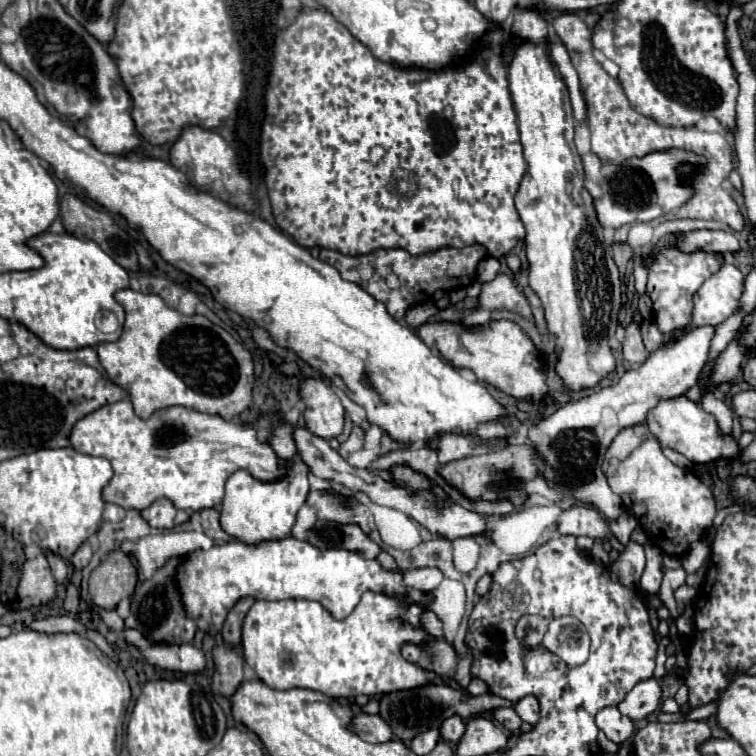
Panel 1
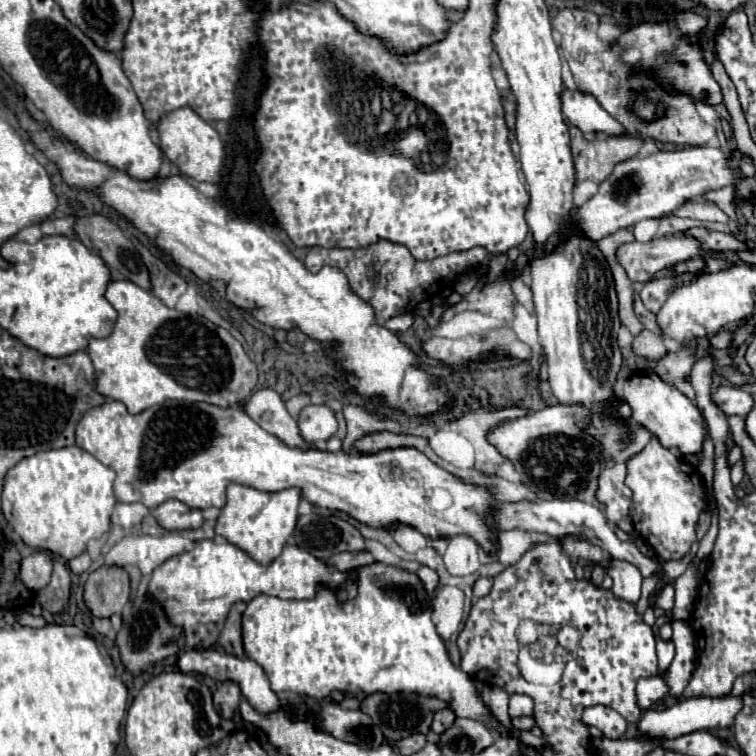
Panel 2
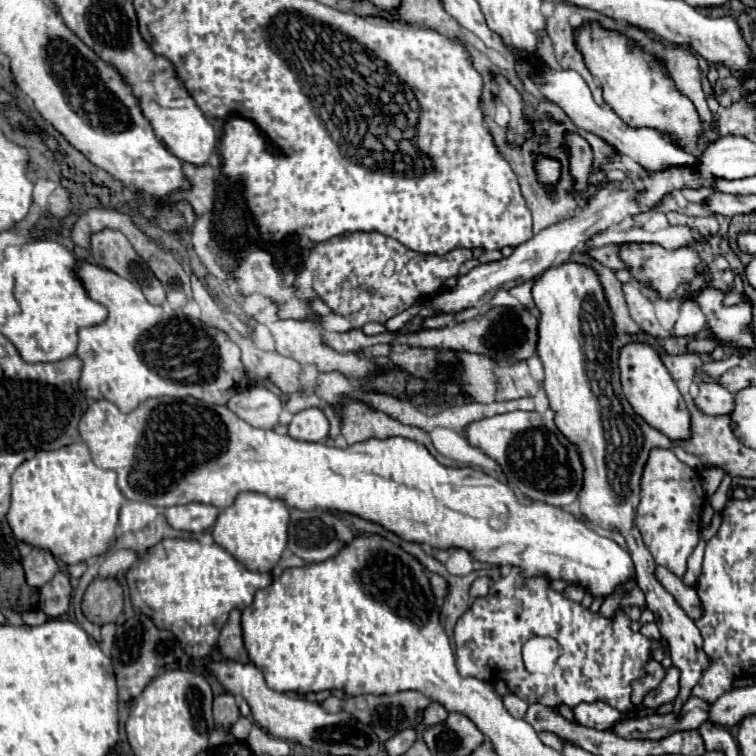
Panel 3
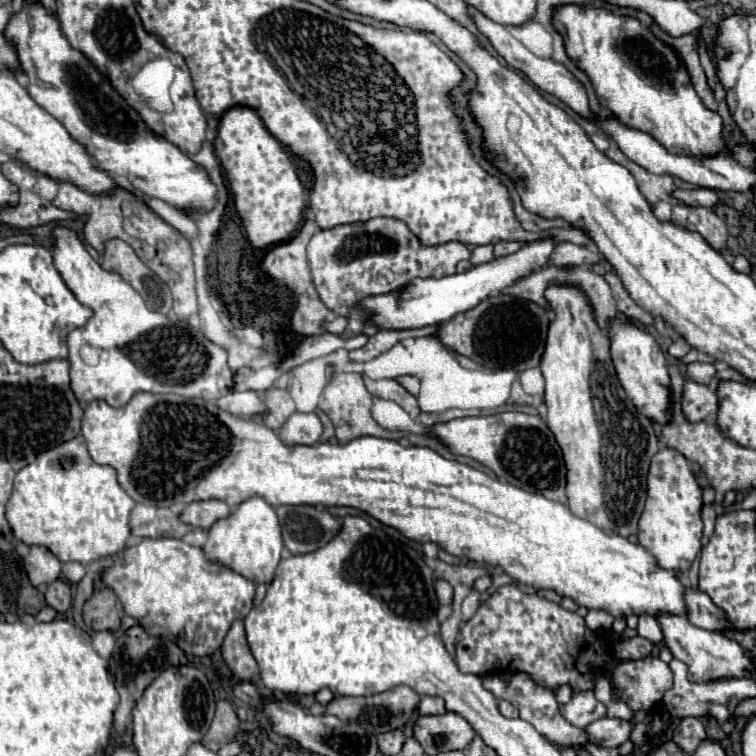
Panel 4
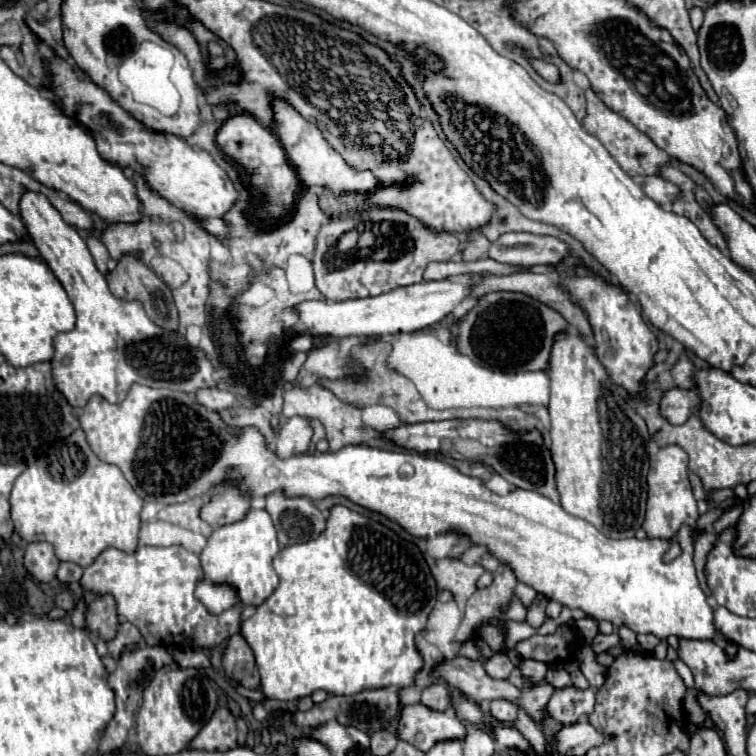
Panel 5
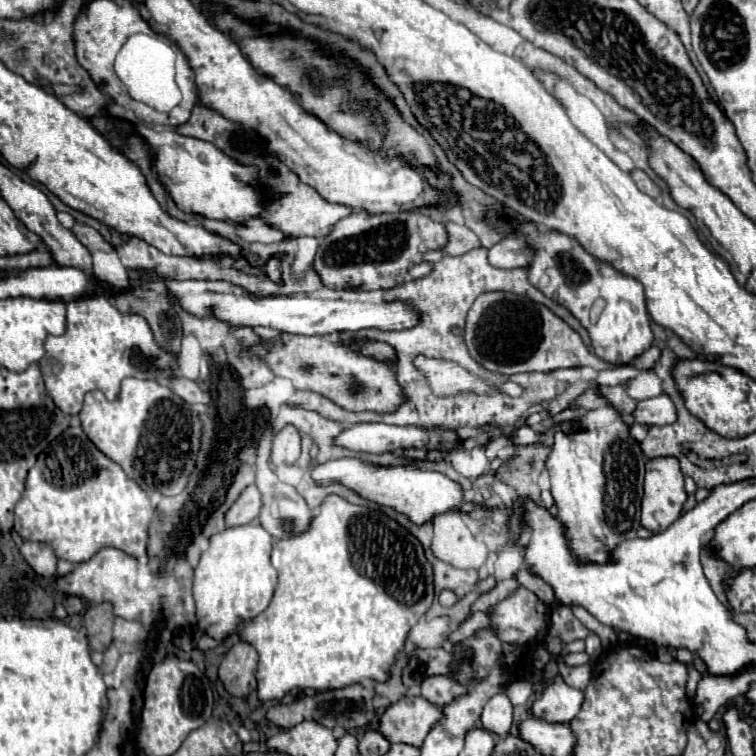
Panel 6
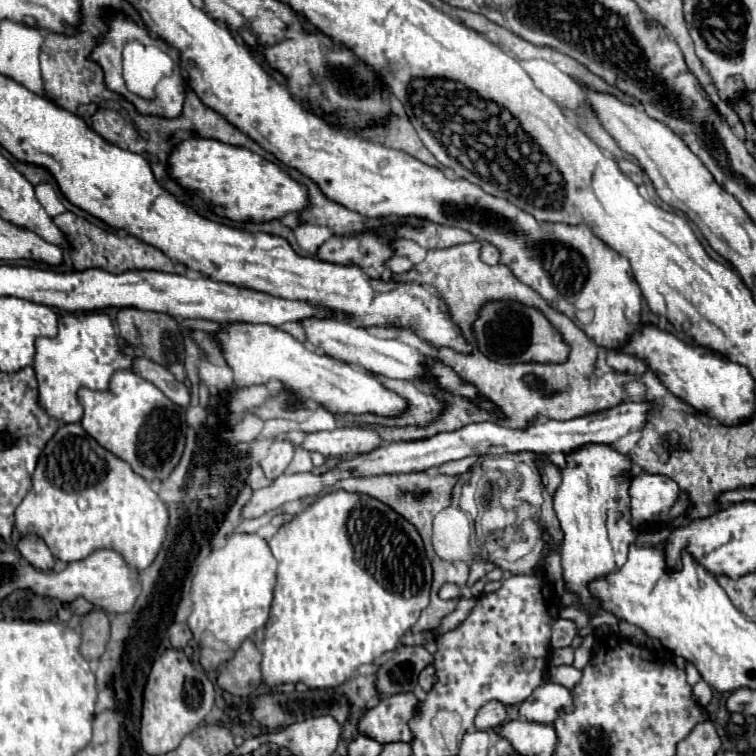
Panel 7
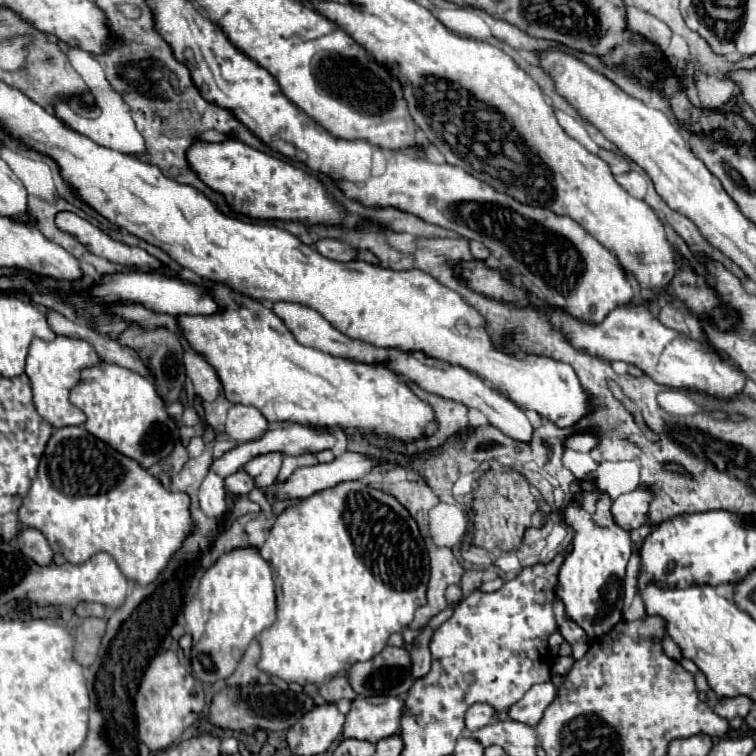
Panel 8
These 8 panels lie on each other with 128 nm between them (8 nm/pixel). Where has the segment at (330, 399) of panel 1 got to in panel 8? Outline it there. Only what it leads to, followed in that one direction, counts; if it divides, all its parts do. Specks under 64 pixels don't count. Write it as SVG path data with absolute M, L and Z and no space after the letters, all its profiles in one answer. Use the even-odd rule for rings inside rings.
M268 452L268 454L252 458L244 466L244 470L256 480L258 488L264 488L264 486L270 486L270 484L276 482L280 466L282 466L282 460L284 460L282 452Z

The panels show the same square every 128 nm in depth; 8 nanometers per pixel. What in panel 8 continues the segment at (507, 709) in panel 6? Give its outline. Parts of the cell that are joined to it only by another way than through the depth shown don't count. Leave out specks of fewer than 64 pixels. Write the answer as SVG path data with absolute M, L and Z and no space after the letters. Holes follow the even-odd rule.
M474 704L466 712L466 730L476 732L476 730L484 728L492 720L494 714L496 714L496 710L490 704Z

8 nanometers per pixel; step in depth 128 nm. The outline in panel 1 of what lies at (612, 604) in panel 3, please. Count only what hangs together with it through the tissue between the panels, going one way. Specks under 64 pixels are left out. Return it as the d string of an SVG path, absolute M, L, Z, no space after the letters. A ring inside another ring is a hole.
M628 542L620 558L610 566L614 574L618 574L618 580L624 586L638 588L638 580L644 572L646 566L646 556L644 556L644 546L638 542Z

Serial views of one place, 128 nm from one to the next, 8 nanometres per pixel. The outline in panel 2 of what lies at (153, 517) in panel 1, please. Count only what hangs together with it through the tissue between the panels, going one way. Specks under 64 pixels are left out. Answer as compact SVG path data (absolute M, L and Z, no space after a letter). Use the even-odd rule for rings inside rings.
M166 500L152 510L156 522L166 530L188 530L200 528L204 518L196 508L186 508L180 500Z

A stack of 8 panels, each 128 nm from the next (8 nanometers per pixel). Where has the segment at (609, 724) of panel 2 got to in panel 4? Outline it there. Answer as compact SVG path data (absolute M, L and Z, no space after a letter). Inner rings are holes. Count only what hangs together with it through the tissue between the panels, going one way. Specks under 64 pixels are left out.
M590 690L576 694L568 704L560 706L560 712L570 724L576 724L580 728L586 728L588 724L606 718L606 706L598 702L594 692Z

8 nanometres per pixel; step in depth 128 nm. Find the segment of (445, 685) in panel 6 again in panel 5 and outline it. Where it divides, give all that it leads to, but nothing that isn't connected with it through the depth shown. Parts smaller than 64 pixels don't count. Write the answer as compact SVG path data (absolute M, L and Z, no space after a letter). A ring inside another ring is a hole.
M494 654L490 658L490 664L484 664L486 672L490 676L496 676L496 678L508 678L510 672L514 670L514 664L510 662L510 658L506 654ZM432 684L432 686L424 688L424 692L422 692L422 704L428 706L430 710L444 712L450 706L450 702L448 702L448 688L440 686L440 684Z

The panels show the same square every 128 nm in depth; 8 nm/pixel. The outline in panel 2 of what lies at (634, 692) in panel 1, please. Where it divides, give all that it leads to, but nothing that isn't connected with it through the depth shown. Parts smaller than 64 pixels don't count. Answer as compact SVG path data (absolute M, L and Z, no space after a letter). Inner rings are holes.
M650 676L650 678L638 680L636 698L638 698L640 710L654 708L666 694L668 694L668 686L660 676Z

